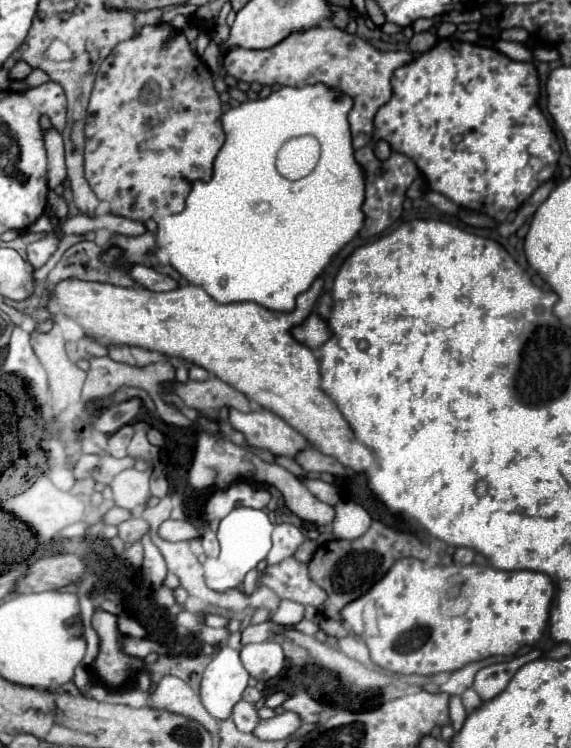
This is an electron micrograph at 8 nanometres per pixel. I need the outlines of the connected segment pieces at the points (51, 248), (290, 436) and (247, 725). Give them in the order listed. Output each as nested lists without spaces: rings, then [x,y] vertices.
[[[50,232],[50,234],[46,234],[44,238],[32,242],[32,244],[28,246],[28,262],[30,262],[34,268],[42,268],[42,266],[48,262],[48,258],[56,252],[58,244],[60,244],[60,238],[56,236],[56,232]]]
[[[230,408],[228,422],[234,430],[242,432],[252,446],[266,448],[276,456],[292,458],[306,446],[306,440],[300,436],[300,432],[264,408],[256,408],[254,412],[240,412]]]
[[[240,700],[232,710],[232,720],[240,732],[252,732],[252,728],[256,726],[256,720],[258,720],[256,706]]]

